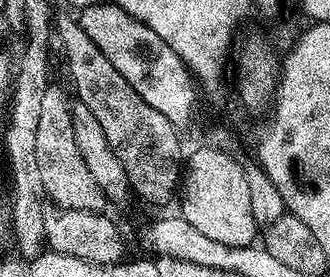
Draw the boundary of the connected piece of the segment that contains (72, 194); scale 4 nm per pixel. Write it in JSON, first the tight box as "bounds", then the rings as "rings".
{"bounds":[37,83,109,213],"rings":[[[58,83],[48,85],[41,98],[41,116],[37,122],[37,167],[41,170],[43,192],[60,209],[101,213],[108,208],[109,202],[101,187],[97,187],[89,167],[85,167],[85,159],[81,159],[81,150],[73,133],[73,101],[70,99]]]}

